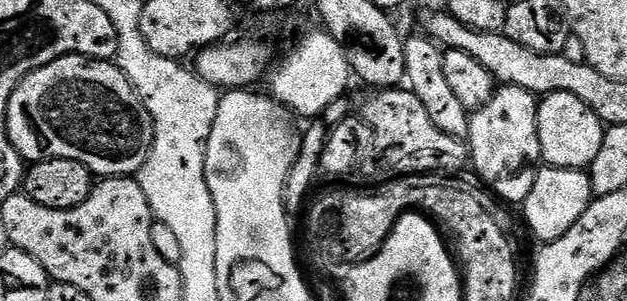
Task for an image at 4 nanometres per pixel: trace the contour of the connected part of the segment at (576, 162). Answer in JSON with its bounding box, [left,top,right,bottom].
[538,92,605,170]

